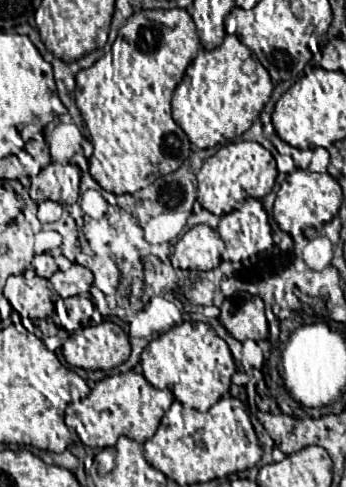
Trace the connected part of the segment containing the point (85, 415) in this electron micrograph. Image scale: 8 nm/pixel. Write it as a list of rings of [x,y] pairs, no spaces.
[[[125,372],[107,376],[91,390],[79,403],[71,403],[65,410],[64,421],[73,428],[81,442],[91,448],[109,448],[119,436],[127,436],[135,442],[149,440],[159,426],[161,416],[173,404],[173,394],[169,390],[159,390],[151,386],[141,374]]]

